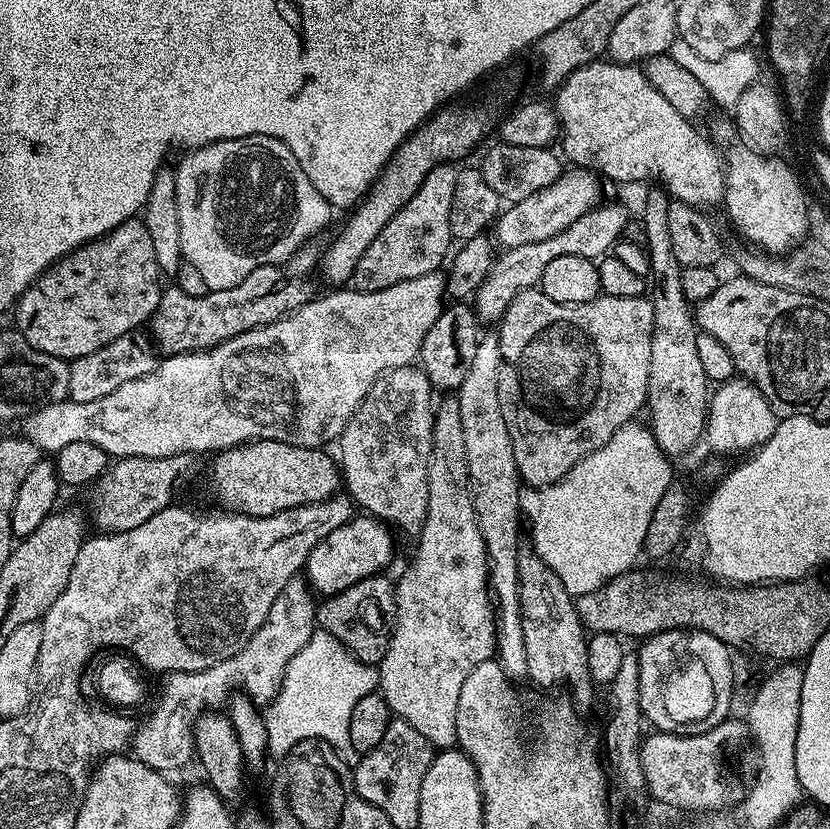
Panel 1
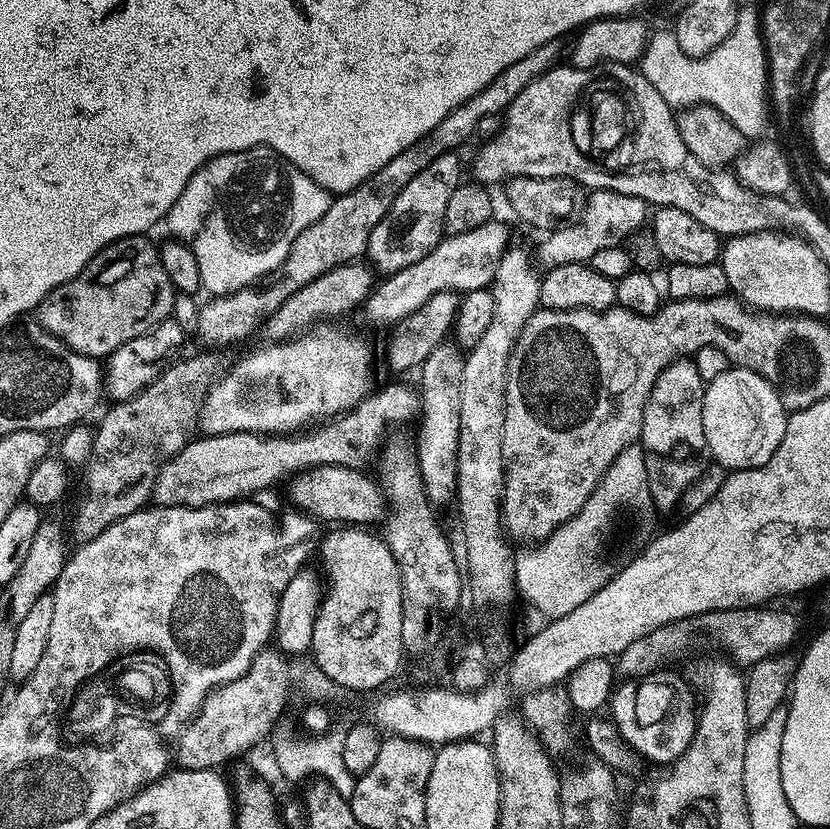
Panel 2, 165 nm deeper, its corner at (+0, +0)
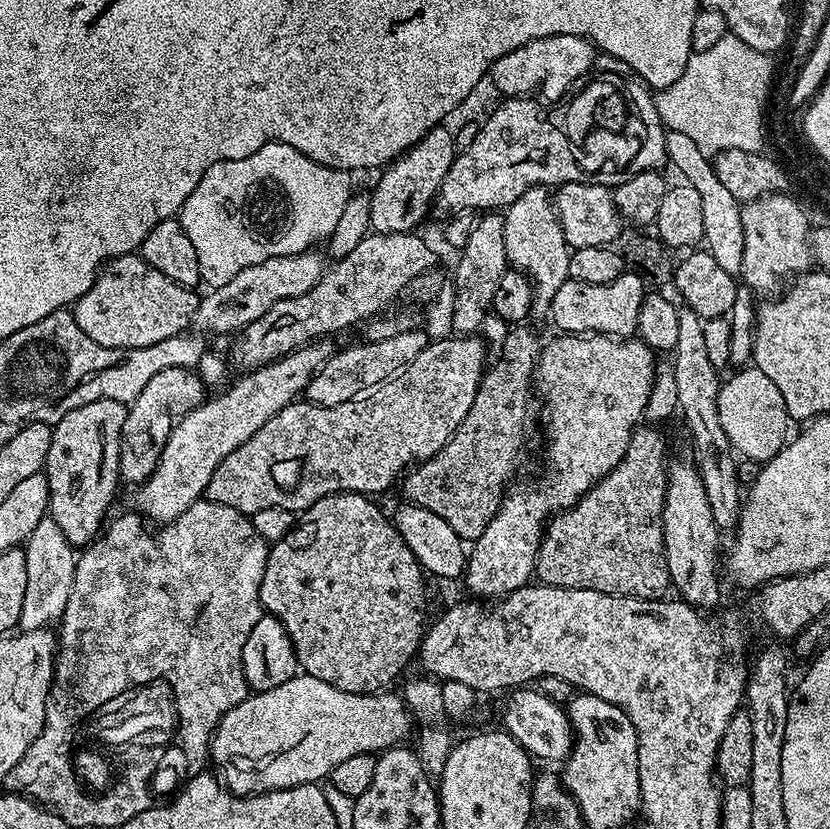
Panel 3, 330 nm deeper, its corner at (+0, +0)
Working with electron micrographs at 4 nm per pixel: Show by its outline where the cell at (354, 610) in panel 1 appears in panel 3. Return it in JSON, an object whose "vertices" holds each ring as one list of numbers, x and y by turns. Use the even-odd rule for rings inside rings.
{"vertices":[[336,492,333,496,323,496,314,502,308,511,299,517,300,525,293,532,288,532,277,544,268,549,266,570,262,574,260,587,260,603,263,611,270,616,276,616,287,628,292,645,296,651,296,663,302,669,303,675,313,676,322,682,330,682,338,690,347,692,378,692,389,687,388,684,408,663,413,663,419,653,421,643,426,635,424,624,424,579,425,573,414,558,410,546,402,538,391,519,384,517,384,512,375,504,375,499,358,492]]}

